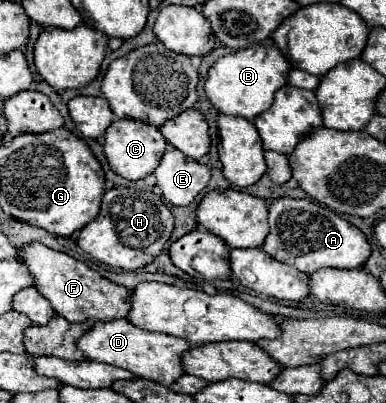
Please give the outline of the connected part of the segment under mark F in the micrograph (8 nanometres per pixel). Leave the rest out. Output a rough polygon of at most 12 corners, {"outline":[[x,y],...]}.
{"outline":[[31,243],[21,261],[71,323],[113,321],[131,291],[81,261]]}

